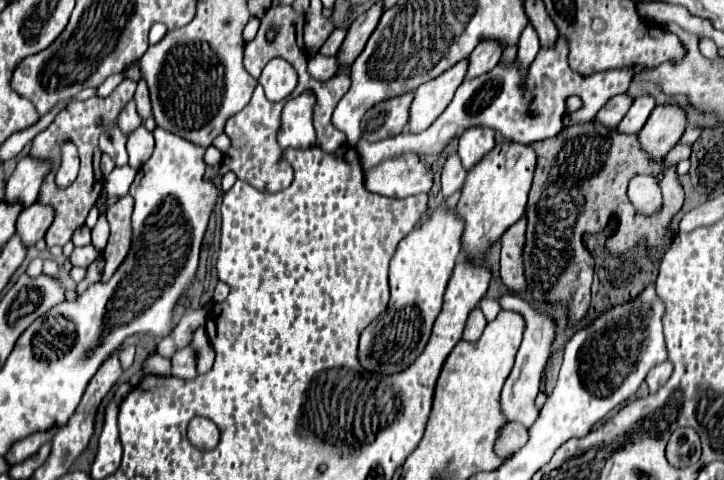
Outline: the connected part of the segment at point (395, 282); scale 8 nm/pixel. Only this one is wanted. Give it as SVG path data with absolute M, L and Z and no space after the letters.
M443 205L435 209L425 223L421 223L417 229L413 229L397 247L391 267L389 267L389 287L391 287L391 299L387 309L371 321L359 339L359 363L365 371L369 373L379 373L379 375L393 375L405 371L425 349L431 327L435 317L441 311L441 301L443 293L447 289L447 283L451 279L451 273L455 269L455 261L461 253L461 233L463 233L463 221L455 215L455 211L445 211Z

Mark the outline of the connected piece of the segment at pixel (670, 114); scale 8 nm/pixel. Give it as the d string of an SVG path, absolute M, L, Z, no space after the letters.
M655 107L643 129L637 133L641 149L653 161L661 161L681 139L685 131L685 113L679 107Z

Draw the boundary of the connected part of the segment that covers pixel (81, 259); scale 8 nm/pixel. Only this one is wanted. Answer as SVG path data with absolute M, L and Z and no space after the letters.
M85 245L85 247L75 247L75 251L71 253L71 263L77 267L89 267L97 257L97 251L93 245Z

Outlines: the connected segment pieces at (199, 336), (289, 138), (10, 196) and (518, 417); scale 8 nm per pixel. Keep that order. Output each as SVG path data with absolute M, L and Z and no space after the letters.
M197 327L193 331L193 337L191 337L191 347L195 351L195 357L197 357L197 373L207 373L213 365L213 359L215 359L215 351L207 339L207 333L205 333L205 327Z
M307 89L285 103L281 115L281 129L277 135L281 147L309 149L315 145L315 129L313 129L315 101L317 101L315 93Z
M23 157L7 181L5 201L7 203L21 203L23 207L33 205L37 201L41 181L47 175L47 171L49 171L47 163L35 161L31 157Z
M513 293L503 295L499 299L499 303L501 303L503 309L513 309L513 311L521 313L527 319L527 337L523 337L523 343L521 343L517 359L515 359L515 367L509 373L509 377L507 377L505 385L503 385L503 391L501 391L501 413L503 413L503 417L507 421L517 421L517 423L529 427L535 421L535 417L539 415L539 409L535 407L535 397L539 393L539 383L541 383L545 363L549 359L555 329L553 329L553 321L547 315L539 315L519 295L513 295Z

